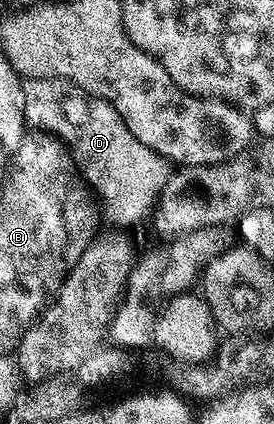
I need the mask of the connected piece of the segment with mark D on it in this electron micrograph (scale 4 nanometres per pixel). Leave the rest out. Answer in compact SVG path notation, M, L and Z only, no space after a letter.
M27 80L23 85L23 93L28 125L38 126L42 131L62 141L70 152L72 161L81 169L82 179L90 185L94 195L101 201L102 215L111 226L119 230L126 229L126 224L137 223L147 211L148 215L158 205L161 197L168 191L168 161L141 142L137 142L137 138L129 134L125 122L121 122L117 110L113 110L111 104L106 100L96 100L88 96L68 80Z

